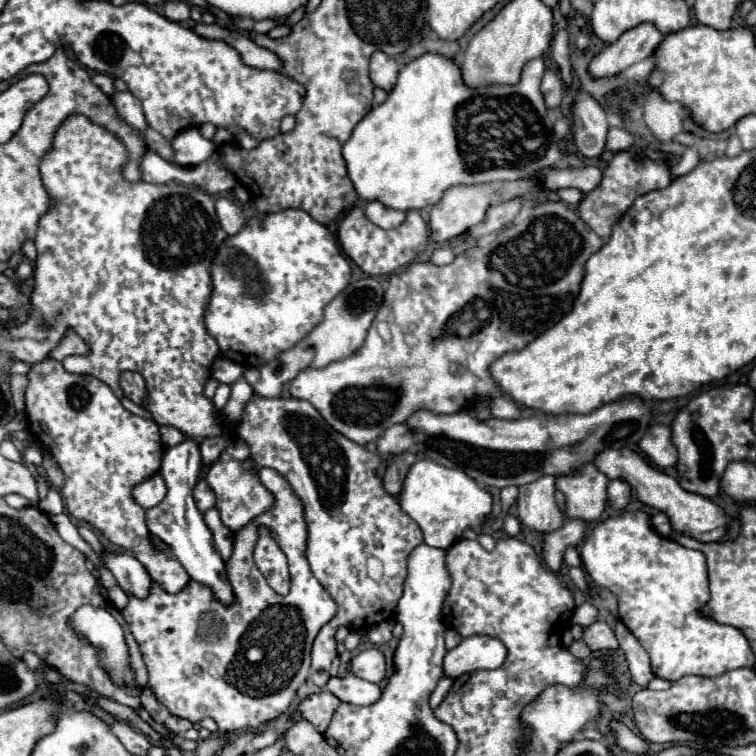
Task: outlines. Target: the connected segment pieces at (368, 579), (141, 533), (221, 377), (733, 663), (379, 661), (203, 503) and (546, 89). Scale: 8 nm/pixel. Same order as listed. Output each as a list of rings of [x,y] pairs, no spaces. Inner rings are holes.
[[[253,395],[251,401],[245,405],[241,423],[235,425],[233,437],[247,441],[251,449],[251,459],[255,461],[257,469],[263,467],[277,469],[291,483],[291,487],[295,489],[295,493],[301,497],[305,505],[305,521],[309,529],[307,559],[315,579],[327,589],[327,593],[337,603],[337,615],[321,627],[311,649],[311,679],[317,687],[323,689],[331,677],[329,671],[333,660],[338,655],[335,639],[337,627],[341,625],[371,627],[381,623],[383,619],[389,619],[391,613],[395,611],[397,601],[401,599],[403,593],[403,581],[407,575],[407,557],[417,545],[423,543],[421,529],[417,529],[417,523],[401,511],[397,499],[385,493],[381,475],[377,475],[383,463],[379,453],[367,451],[363,445],[349,441],[345,435],[337,433],[331,425],[327,425],[327,421],[317,413],[317,409],[309,401],[293,399],[293,397],[267,399],[267,397]],[[369,557],[379,559],[381,563],[379,577],[369,575]]]
[[[53,357],[33,365],[27,377],[25,411],[29,433],[47,445],[47,451],[65,473],[61,495],[69,515],[95,527],[115,545],[131,551],[161,589],[181,593],[181,589],[189,585],[187,571],[175,557],[151,547],[147,537],[149,529],[145,525],[147,511],[131,497],[131,489],[153,477],[161,467],[163,443],[159,425],[153,419],[143,419],[123,409],[109,385],[97,377],[67,373],[61,361]]]
[[[217,357],[211,365],[211,377],[217,379],[219,383],[233,385],[237,379],[241,379],[241,375],[243,375],[243,367],[229,361],[227,357]]]
[[[627,511],[623,515],[597,523],[581,547],[581,561],[595,585],[607,587],[617,595],[619,617],[649,653],[651,669],[657,677],[667,681],[677,681],[685,675],[719,677],[721,673],[733,669],[755,667],[753,651],[739,629],[715,623],[713,619],[699,615],[699,609],[709,601],[705,555],[697,549],[687,549],[673,539],[661,537],[651,527],[651,517],[645,511]]]
[[[367,649],[367,651],[359,653],[351,661],[351,673],[361,679],[379,683],[381,679],[385,679],[385,673],[387,673],[385,655],[379,649]]]
[[[201,479],[195,489],[193,489],[193,499],[195,499],[195,505],[201,513],[205,513],[207,509],[211,509],[215,505],[215,493],[209,489],[207,481]]]
[[[551,69],[545,71],[543,83],[541,83],[541,93],[543,93],[545,105],[547,105],[549,109],[559,107],[561,97],[563,97],[563,83],[561,83],[561,79],[557,77],[555,71],[551,71]]]

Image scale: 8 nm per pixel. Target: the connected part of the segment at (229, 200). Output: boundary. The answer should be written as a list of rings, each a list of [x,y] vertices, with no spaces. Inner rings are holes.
[[[219,197],[217,203],[217,217],[221,221],[221,227],[227,235],[235,235],[245,225],[245,215],[239,207],[239,203],[233,197]]]

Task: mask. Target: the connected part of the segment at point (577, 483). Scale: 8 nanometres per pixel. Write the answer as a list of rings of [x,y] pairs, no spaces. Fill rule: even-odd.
[[[593,463],[573,477],[557,477],[557,489],[567,501],[567,517],[579,517],[587,523],[599,519],[607,503],[607,483],[609,479]]]

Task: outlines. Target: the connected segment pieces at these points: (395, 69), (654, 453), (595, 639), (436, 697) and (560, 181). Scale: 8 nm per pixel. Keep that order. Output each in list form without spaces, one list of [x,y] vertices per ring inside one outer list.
[[[375,51],[371,55],[371,81],[375,87],[383,89],[383,91],[391,91],[393,85],[397,83],[397,73],[399,73],[399,65],[393,57],[385,55],[383,51]]]
[[[653,425],[639,441],[641,451],[661,469],[677,465],[677,447],[671,441],[671,427]]]
[[[595,621],[591,623],[589,627],[585,627],[583,631],[583,641],[587,643],[587,647],[591,651],[617,651],[619,649],[619,643],[617,643],[617,637],[615,633],[611,631],[611,627],[603,621]]]
[[[441,677],[441,679],[439,679],[439,683],[437,683],[437,687],[435,687],[433,695],[431,695],[431,707],[433,707],[433,709],[437,709],[437,707],[441,705],[441,701],[447,697],[451,685],[453,685],[453,679],[451,679],[451,677]]]
[[[583,167],[583,169],[549,169],[549,189],[557,191],[563,187],[575,187],[583,193],[593,191],[601,181],[601,169],[597,167]]]

